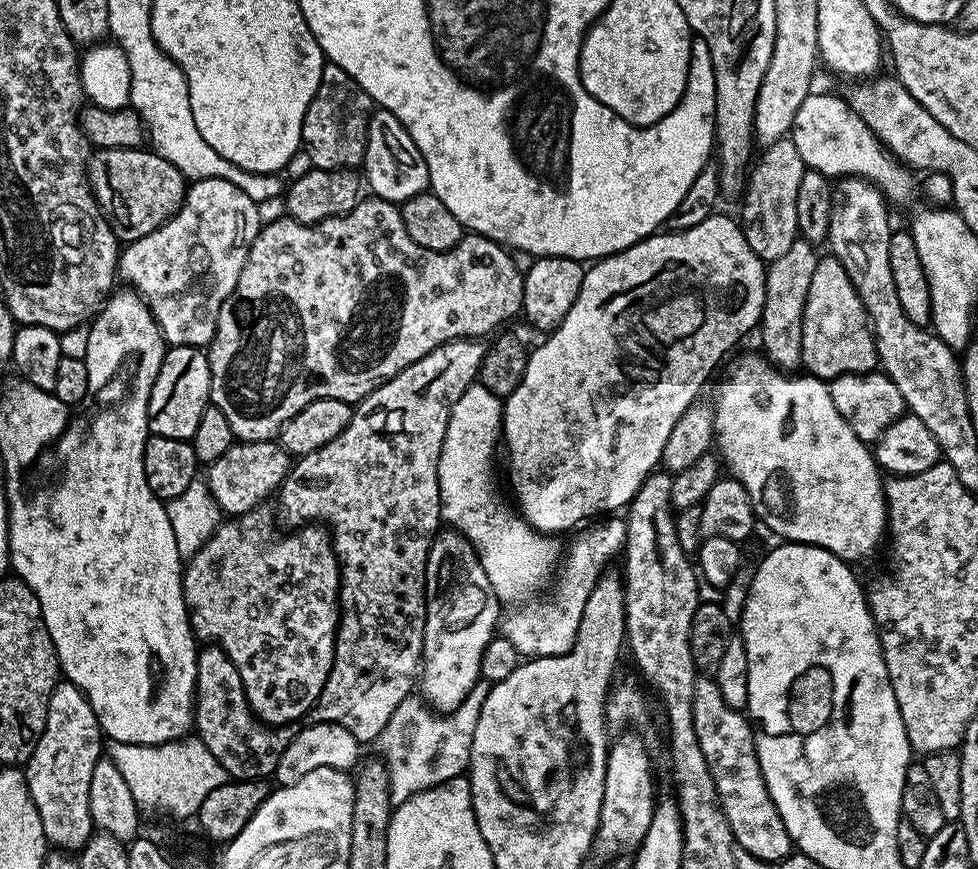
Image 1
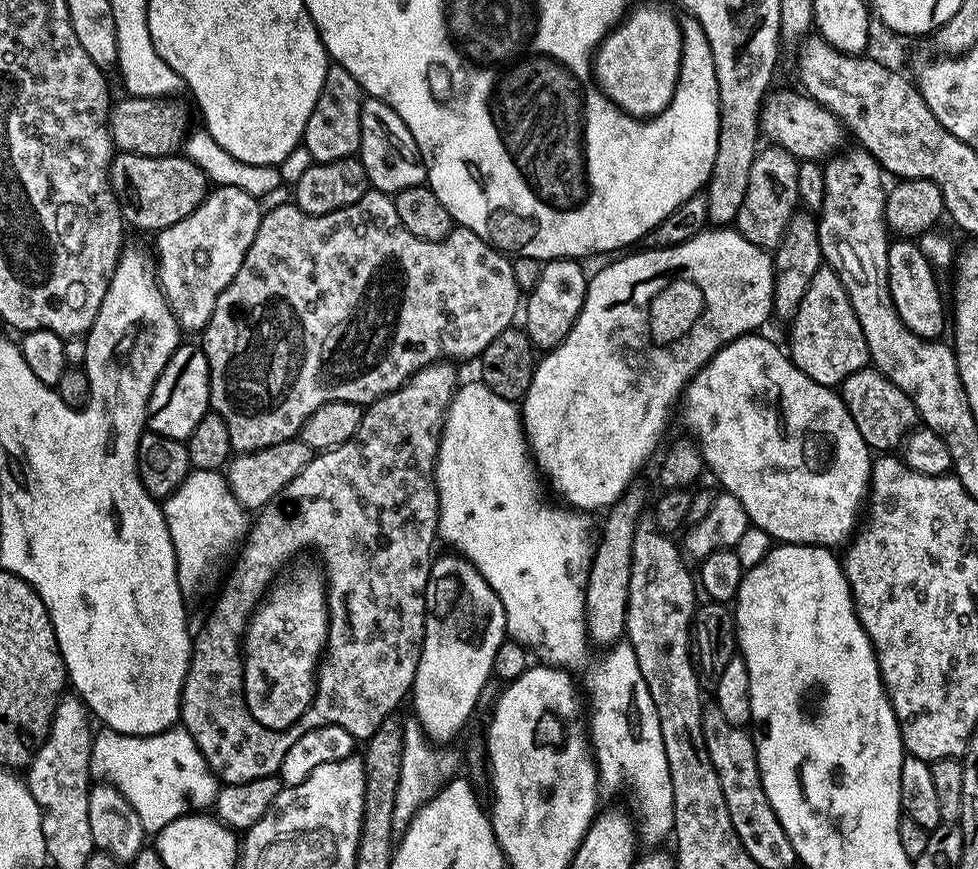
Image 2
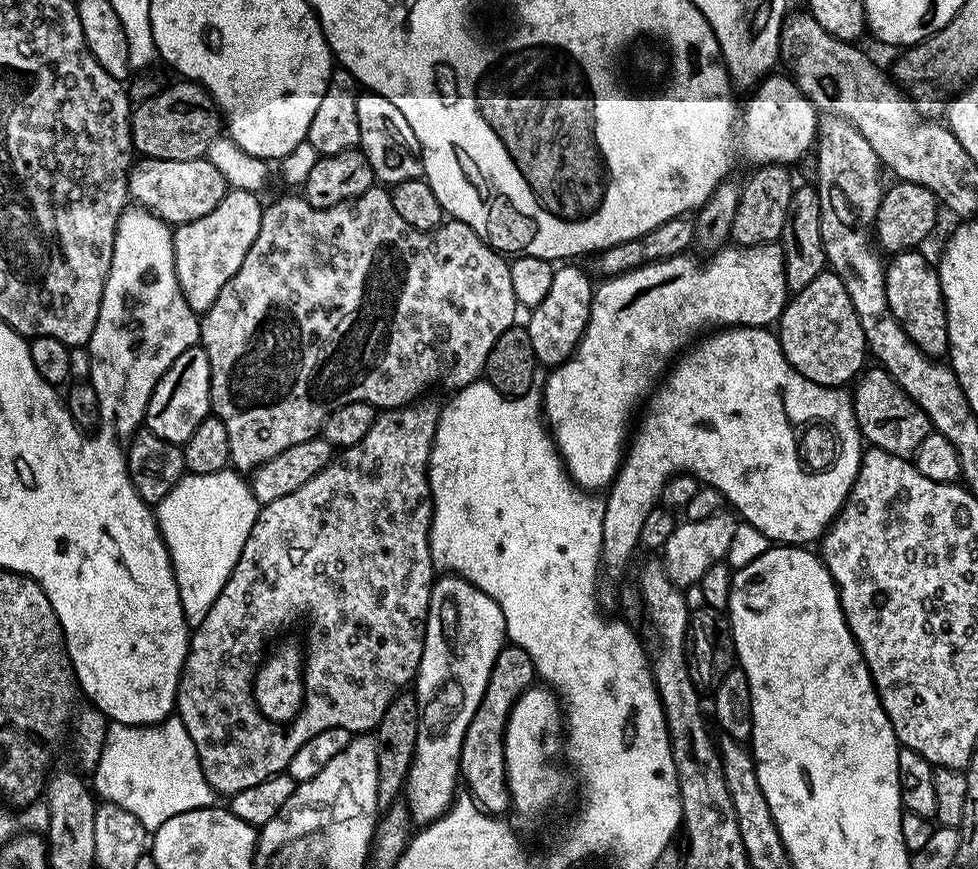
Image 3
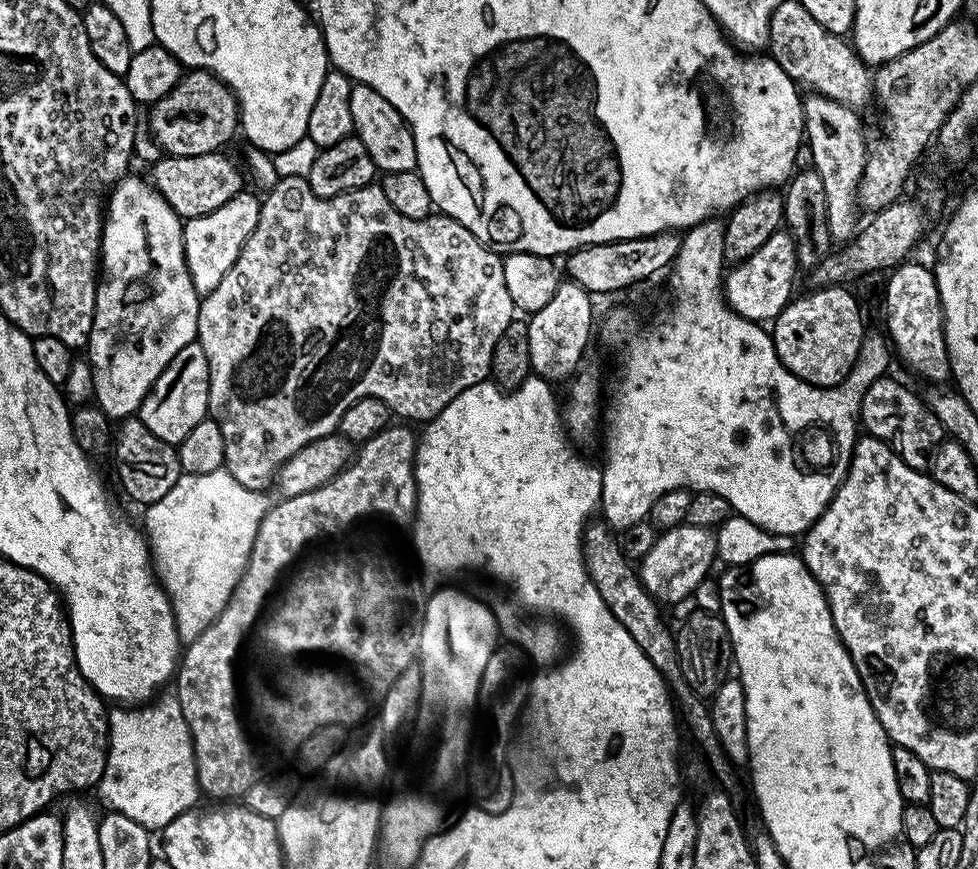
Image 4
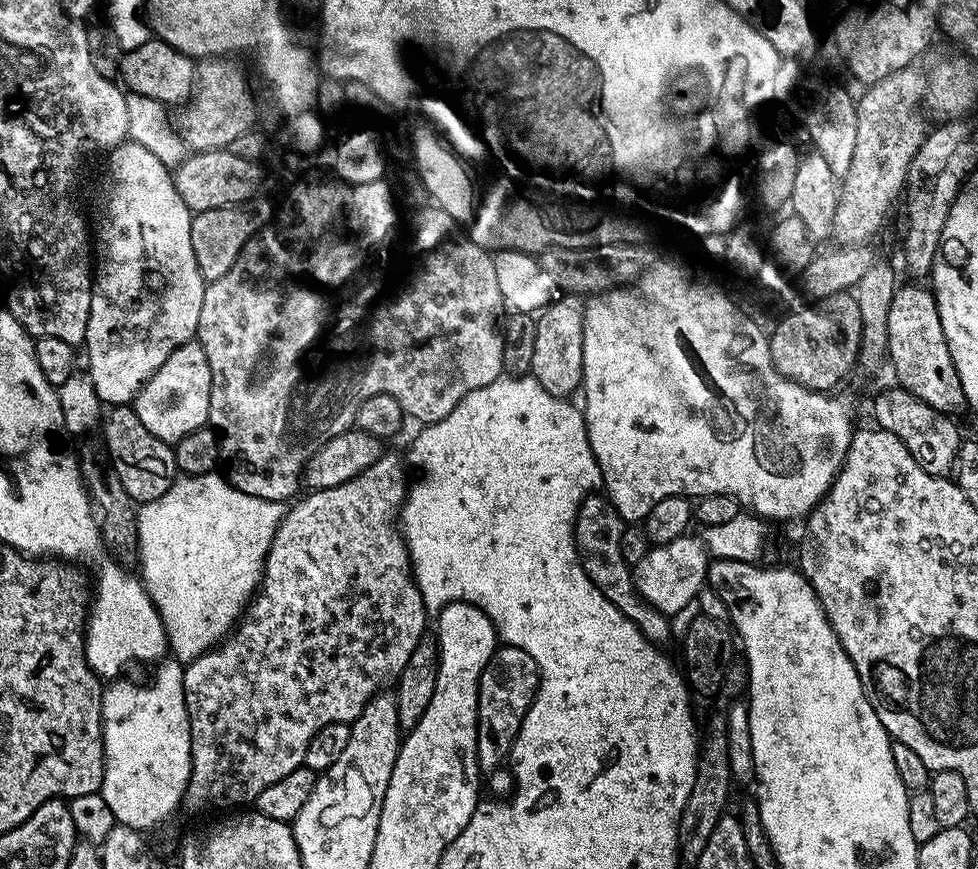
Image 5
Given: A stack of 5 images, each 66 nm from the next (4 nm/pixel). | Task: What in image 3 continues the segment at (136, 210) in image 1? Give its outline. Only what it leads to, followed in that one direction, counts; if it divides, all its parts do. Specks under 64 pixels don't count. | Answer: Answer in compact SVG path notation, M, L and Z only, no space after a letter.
M140 158L128 169L128 194L139 207L152 212L160 220L167 222L169 226L179 226L186 222L194 222L202 218L202 214L210 214L218 202L230 190L228 179L207 158L199 160L150 160Z

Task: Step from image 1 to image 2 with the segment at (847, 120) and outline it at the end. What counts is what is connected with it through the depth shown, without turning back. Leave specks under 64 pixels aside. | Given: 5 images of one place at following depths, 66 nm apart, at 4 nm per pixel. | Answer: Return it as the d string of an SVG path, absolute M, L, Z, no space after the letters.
M775 92L767 97L760 114L760 131L765 137L768 135L772 139L769 141L773 145L786 149L794 157L819 162L831 157L841 147L839 144L846 137L846 129L833 112L826 110L807 95Z

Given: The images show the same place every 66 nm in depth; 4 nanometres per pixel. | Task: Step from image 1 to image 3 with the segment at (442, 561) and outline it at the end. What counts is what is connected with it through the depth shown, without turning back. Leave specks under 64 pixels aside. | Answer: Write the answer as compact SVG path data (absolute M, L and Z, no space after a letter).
M440 574L433 579L424 631L424 649L414 681L414 695L422 706L418 718L418 738L412 765L408 770L408 781L404 783L402 793L411 819L417 825L433 824L452 807L458 795L456 784L458 788L462 738L466 738L466 730L482 702L494 662L505 646L504 615L490 594L478 590L471 582L455 574Z

